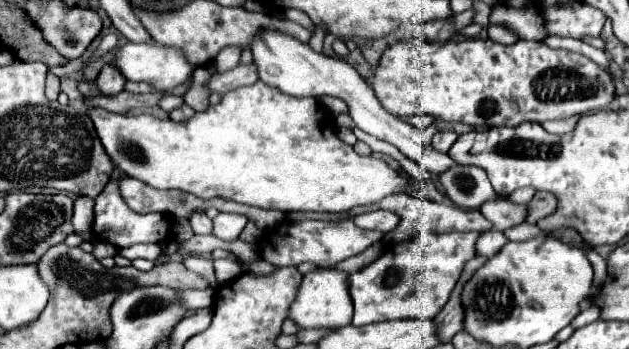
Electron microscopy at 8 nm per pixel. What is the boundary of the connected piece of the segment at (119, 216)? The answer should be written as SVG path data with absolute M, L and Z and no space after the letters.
M111 179L101 195L95 199L95 221L93 231L99 239L111 241L117 247L131 247L135 243L165 243L173 237L171 233L171 221L163 213L135 213L127 207L127 203L121 197L119 181Z

